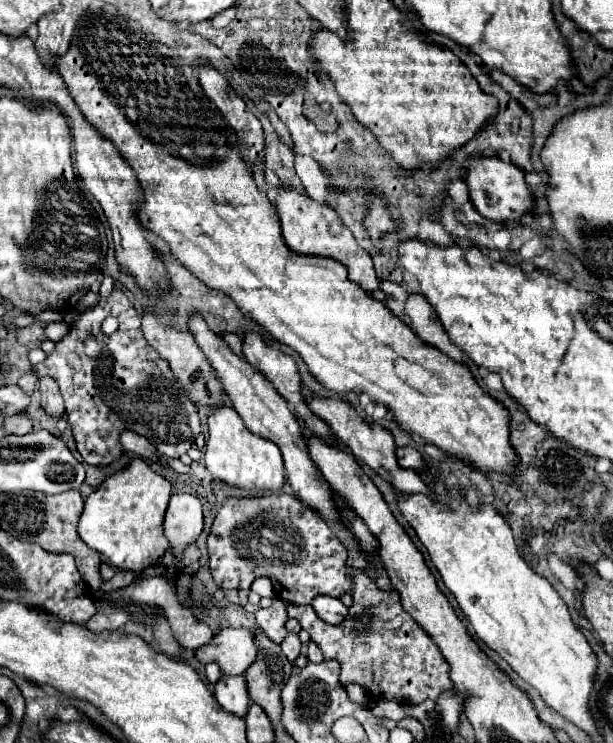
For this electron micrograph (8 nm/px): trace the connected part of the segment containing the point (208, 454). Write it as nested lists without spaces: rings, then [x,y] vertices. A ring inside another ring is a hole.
[[[218,406],[210,412],[204,458],[212,476],[230,486],[244,488],[250,494],[268,494],[276,490],[280,492],[286,480],[280,448],[272,440],[264,440],[262,436],[252,434],[230,406]]]

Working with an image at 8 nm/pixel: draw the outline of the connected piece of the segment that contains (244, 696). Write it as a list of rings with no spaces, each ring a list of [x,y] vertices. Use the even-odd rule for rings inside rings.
[[[222,676],[216,684],[214,696],[224,712],[244,718],[250,708],[250,696],[244,676]]]

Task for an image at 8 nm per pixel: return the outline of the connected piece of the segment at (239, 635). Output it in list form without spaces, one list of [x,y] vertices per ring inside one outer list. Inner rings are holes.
[[[224,628],[208,646],[196,650],[196,658],[202,664],[218,662],[224,674],[244,674],[256,656],[254,632],[246,628]]]

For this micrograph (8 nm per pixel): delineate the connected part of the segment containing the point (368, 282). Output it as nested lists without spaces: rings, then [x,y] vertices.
[[[278,190],[276,212],[278,212],[278,218],[280,218],[280,228],[282,228],[284,242],[292,252],[306,254],[306,256],[322,254],[322,256],[336,258],[338,262],[342,262],[348,268],[350,280],[356,282],[358,286],[362,286],[364,290],[370,292],[370,290],[376,290],[380,286],[380,280],[376,278],[370,254],[362,246],[358,246],[352,232],[340,220],[340,216],[334,212],[332,206],[328,206],[324,202],[316,202],[308,196],[302,196],[302,194],[292,192],[292,190]]]

